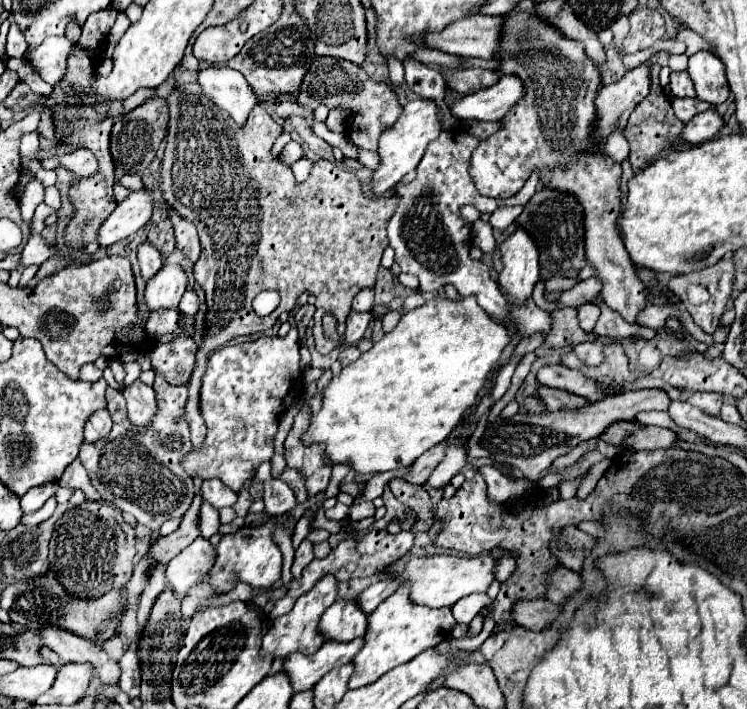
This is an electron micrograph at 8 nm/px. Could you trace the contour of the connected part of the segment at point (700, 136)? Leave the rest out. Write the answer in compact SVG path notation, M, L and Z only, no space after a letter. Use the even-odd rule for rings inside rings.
M708 109L702 111L700 115L692 117L682 131L682 139L688 141L690 145L698 145L704 141L710 141L714 135L718 135L718 131L724 127L722 117L718 115L716 109Z

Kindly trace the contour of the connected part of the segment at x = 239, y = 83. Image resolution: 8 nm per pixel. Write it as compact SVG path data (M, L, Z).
M208 67L198 73L198 83L220 109L224 109L236 125L244 125L252 107L258 103L256 93L248 87L248 81L240 71L234 69L214 69Z

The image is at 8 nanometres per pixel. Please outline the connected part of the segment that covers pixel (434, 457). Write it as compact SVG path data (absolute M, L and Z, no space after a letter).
M438 443L436 447L432 447L430 451L426 451L424 455L420 455L420 459L416 459L412 473L408 473L404 479L416 485L422 485L428 475L434 471L436 465L440 465L440 459L444 459L444 443Z

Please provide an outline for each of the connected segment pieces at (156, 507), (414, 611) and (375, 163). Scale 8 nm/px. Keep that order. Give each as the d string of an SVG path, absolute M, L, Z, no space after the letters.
M156 373L154 391L158 397L158 413L148 429L132 427L130 419L126 417L126 403L120 391L106 391L106 409L110 411L112 421L126 419L126 423L114 423L108 437L98 439L96 443L84 443L78 457L84 463L94 489L108 505L130 513L140 525L158 531L164 521L182 517L186 513L196 489L192 485L192 477L180 463L192 449L190 429L184 421L188 387L172 387L170 383L164 383L164 379L160 379L160 373Z
M408 583L400 585L394 595L390 595L384 603L380 603L380 607L374 613L368 615L366 645L352 659L354 673L348 681L348 687L358 689L358 687L374 683L390 669L414 659L418 653L448 639L452 635L454 625L456 625L456 619L450 607L432 609L432 607L412 603L412 599L408 599Z
M359 150L358 160L366 168L375 170L380 165L380 158L377 152L372 152L368 150Z

